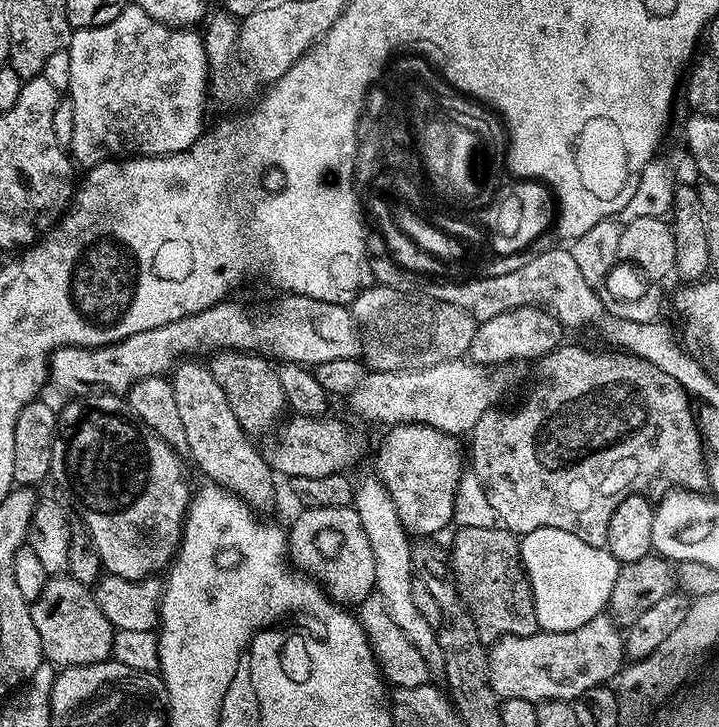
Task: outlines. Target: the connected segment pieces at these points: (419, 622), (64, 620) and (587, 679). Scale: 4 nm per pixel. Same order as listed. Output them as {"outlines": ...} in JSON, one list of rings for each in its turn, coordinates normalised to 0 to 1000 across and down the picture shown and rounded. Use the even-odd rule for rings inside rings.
{"outlines":[[[[512,655],[502,666],[497,664],[490,680],[490,693],[498,713],[503,713],[503,729],[509,729],[509,740],[515,740],[515,757],[520,759],[522,818],[534,824],[540,847],[548,850],[554,867],[559,867],[559,872],[570,878],[581,900],[587,900],[587,905],[595,913],[597,926],[616,926],[615,889],[609,889],[605,862],[598,856],[592,856],[581,834],[576,834],[573,743],[569,733],[562,730],[533,659],[523,656],[522,660],[520,656]]],[[[93,790],[74,791],[64,801],[58,817],[43,827],[47,867],[53,867],[53,883],[58,883],[61,908],[83,919],[135,913],[156,902],[159,865],[142,845],[129,810],[111,803]]],[[[836,845],[821,850],[815,861],[804,861],[791,869],[754,869],[747,868],[736,875],[697,875],[690,886],[679,895],[679,937],[691,959],[708,963],[726,960],[750,966],[752,963],[787,963],[797,964],[809,949],[821,944],[846,941],[861,926],[869,912],[868,872],[864,860],[850,846]]]]}

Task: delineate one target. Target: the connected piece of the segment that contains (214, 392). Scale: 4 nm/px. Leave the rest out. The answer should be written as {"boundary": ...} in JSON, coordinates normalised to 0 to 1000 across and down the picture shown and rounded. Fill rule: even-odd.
{"boundary":[[[257,492],[236,513],[243,556],[259,591],[259,622],[267,626],[280,652],[293,664],[317,673],[357,700],[373,699],[384,682],[378,642],[367,634],[366,623],[350,613],[352,604],[341,594],[331,575],[325,575],[325,564],[320,564],[320,553],[314,553],[309,531],[298,525],[293,505],[278,498],[273,492]]]}

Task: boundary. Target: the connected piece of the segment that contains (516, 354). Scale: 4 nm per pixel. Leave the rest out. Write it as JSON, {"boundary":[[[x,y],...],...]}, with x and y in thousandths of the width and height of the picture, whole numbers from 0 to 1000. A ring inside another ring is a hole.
{"boundary":[[[757,421],[711,424],[680,440],[663,444],[650,488],[656,499],[675,503],[709,499],[712,495],[745,498],[780,472],[782,447]]]}

